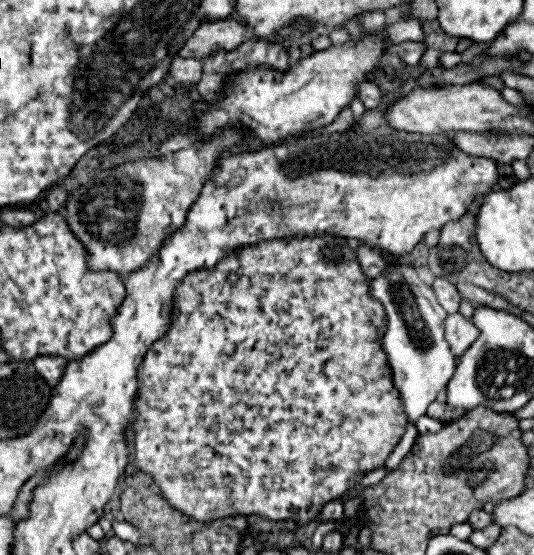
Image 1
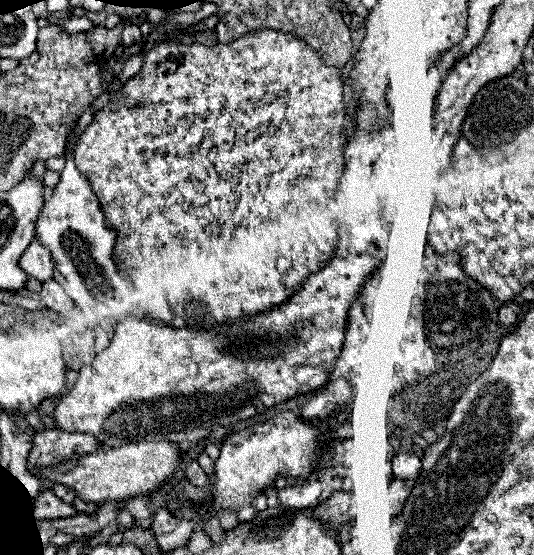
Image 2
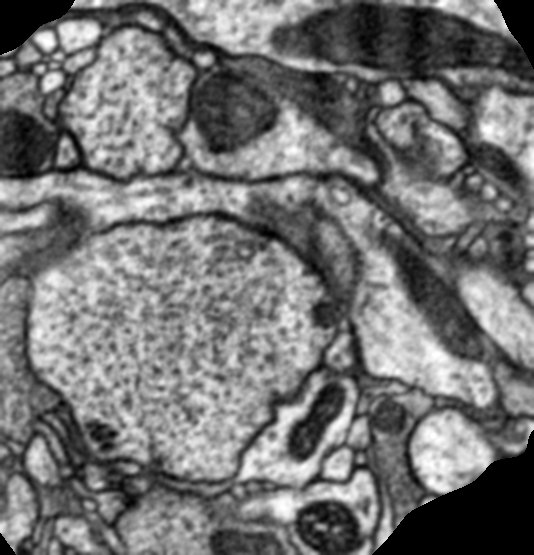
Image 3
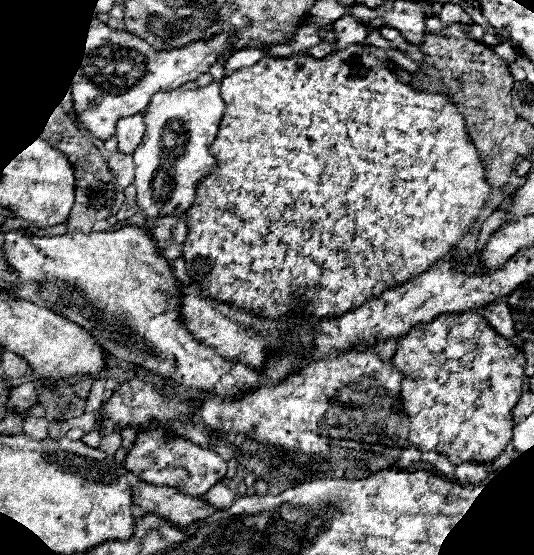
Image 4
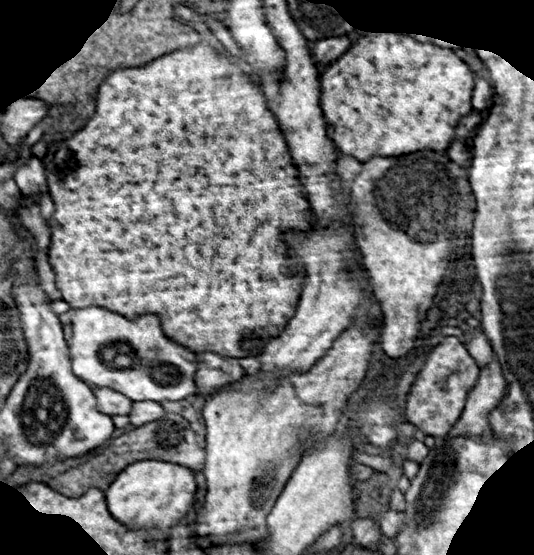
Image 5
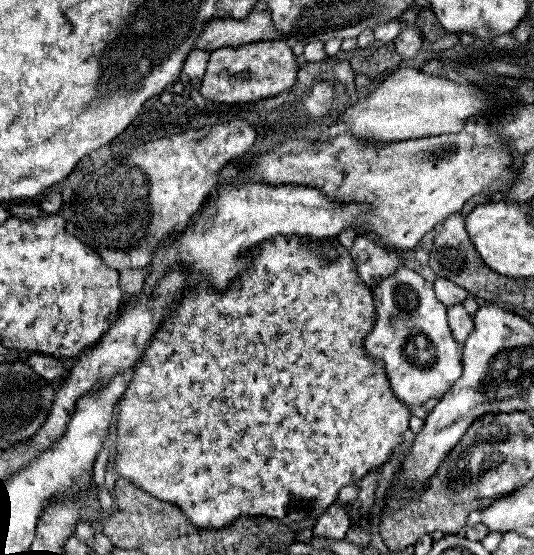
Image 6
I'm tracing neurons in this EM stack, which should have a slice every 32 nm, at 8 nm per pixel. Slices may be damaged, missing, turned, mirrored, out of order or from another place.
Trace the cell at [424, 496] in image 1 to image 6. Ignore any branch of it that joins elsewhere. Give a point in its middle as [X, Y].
[479, 470]

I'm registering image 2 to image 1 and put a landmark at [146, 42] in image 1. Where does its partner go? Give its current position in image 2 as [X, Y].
[451, 486]

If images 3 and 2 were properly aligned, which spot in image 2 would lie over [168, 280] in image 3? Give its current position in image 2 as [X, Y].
[270, 191]

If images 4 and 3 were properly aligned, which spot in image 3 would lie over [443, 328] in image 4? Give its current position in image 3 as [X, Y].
[123, 164]

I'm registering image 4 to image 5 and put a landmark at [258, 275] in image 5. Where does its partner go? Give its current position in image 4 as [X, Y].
[269, 269]

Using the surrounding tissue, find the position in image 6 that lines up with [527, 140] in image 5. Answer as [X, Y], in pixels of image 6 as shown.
[0, 155]

